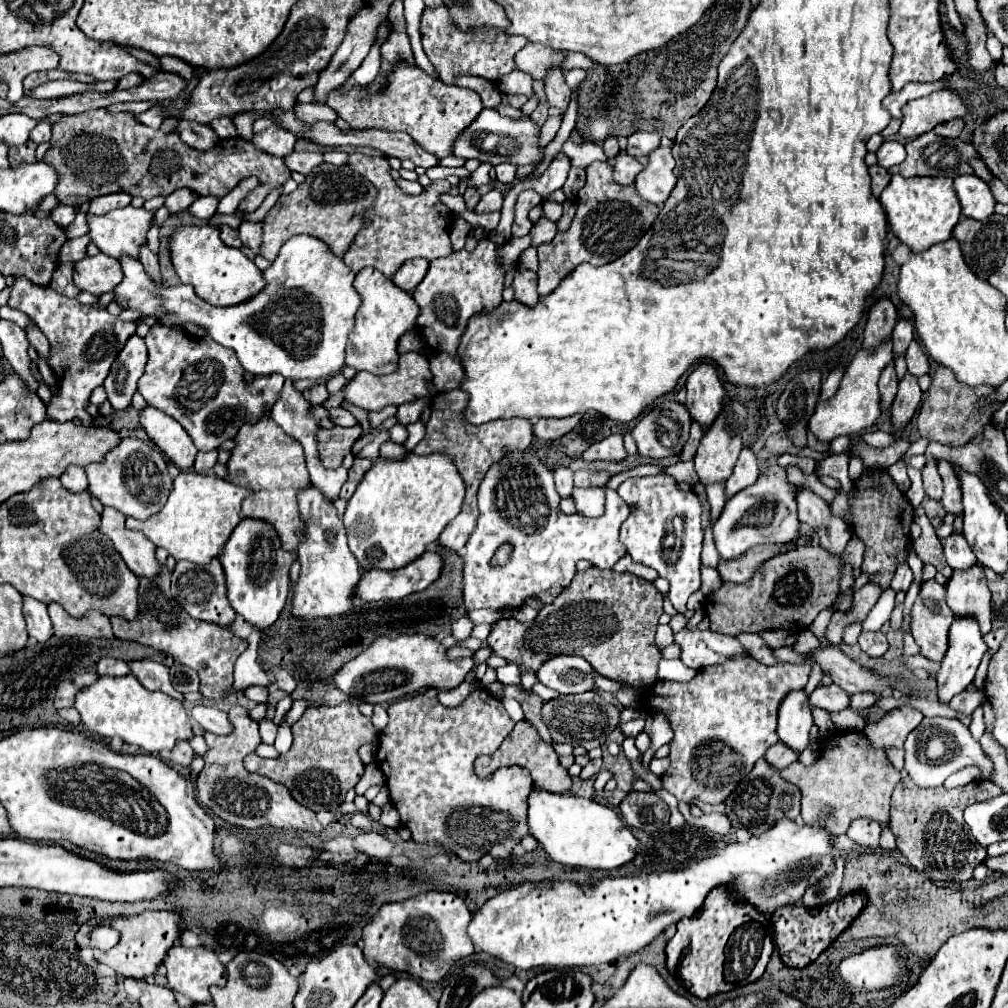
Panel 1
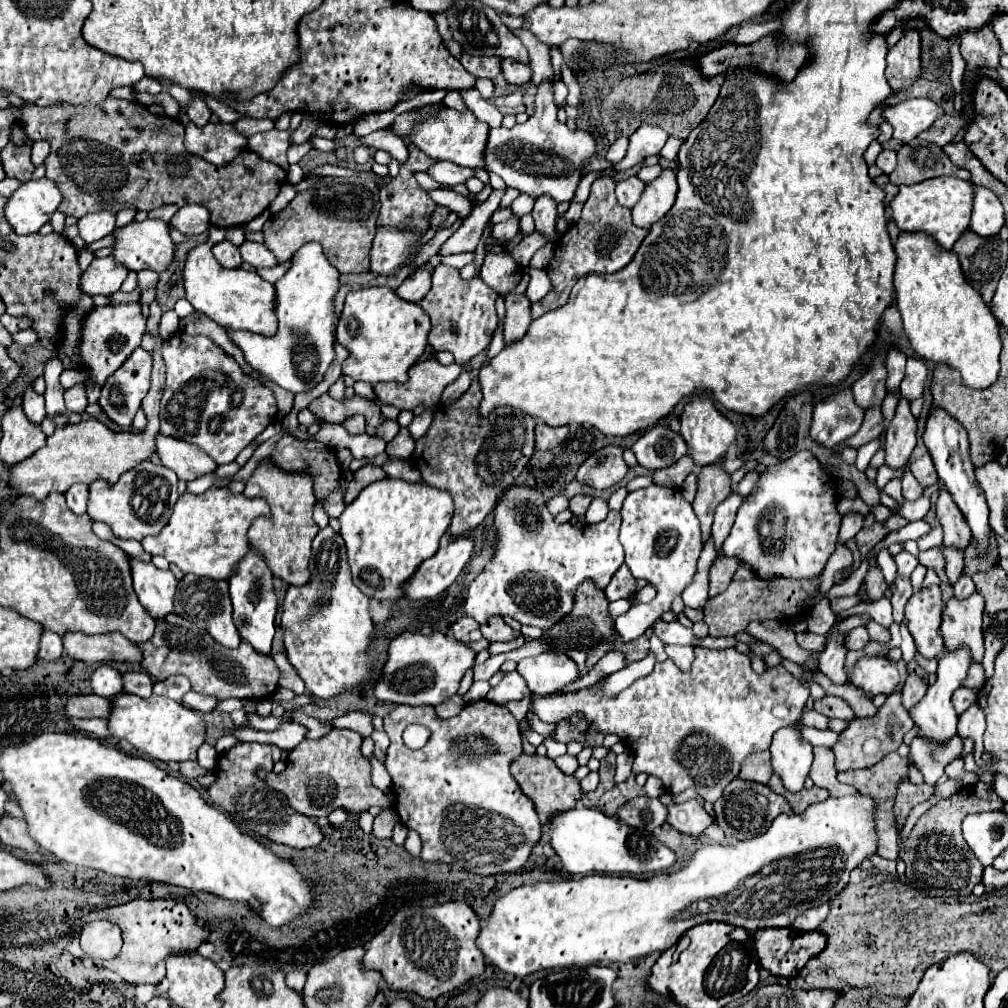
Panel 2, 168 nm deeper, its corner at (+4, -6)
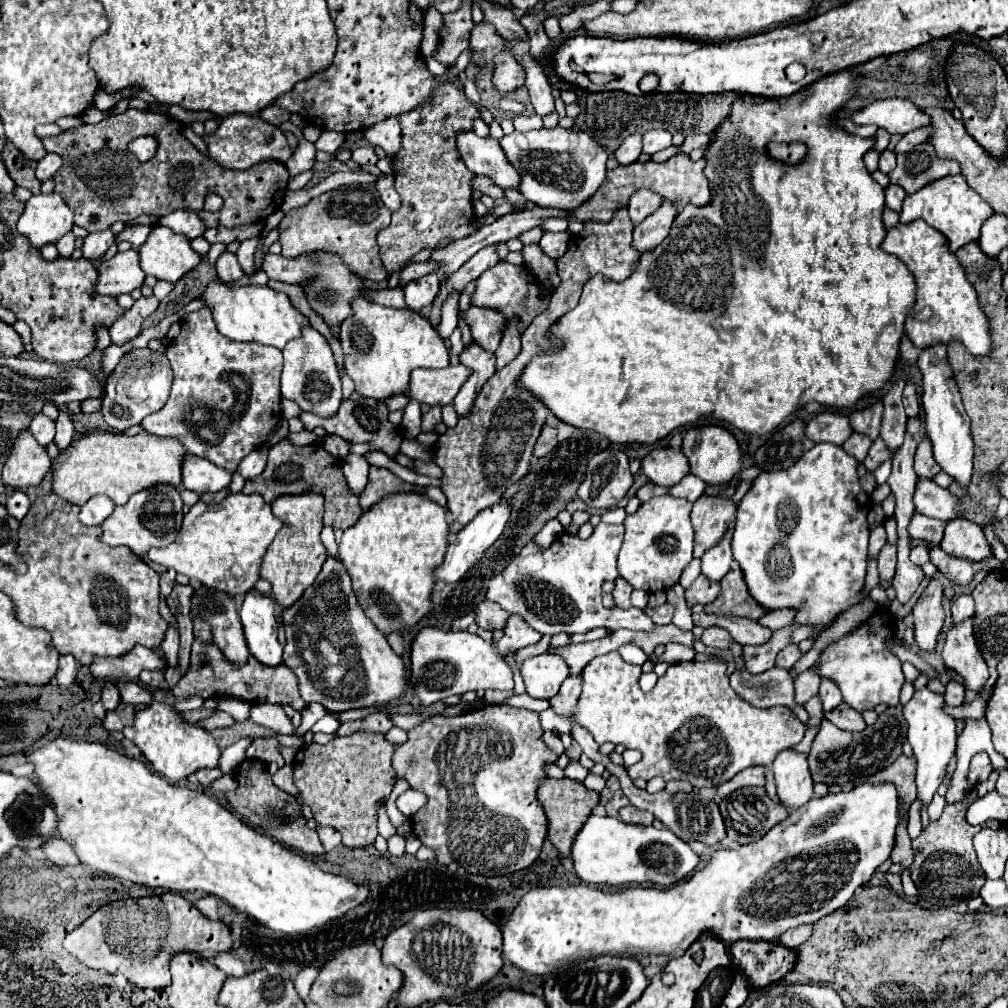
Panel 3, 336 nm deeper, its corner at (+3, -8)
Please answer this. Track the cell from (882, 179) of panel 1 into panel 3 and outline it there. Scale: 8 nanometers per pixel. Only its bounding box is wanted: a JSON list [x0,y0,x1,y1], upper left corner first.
[885,185,905,211]

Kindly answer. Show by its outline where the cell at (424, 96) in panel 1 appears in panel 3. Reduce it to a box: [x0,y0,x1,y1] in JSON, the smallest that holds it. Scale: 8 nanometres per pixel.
[455,131,519,189]

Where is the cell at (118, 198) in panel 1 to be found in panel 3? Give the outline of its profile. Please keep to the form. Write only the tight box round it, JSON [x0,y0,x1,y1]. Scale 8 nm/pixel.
[83,229,115,259]

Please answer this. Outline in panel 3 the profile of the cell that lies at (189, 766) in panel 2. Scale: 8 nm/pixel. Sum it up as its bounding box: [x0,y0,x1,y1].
[195,767,221,787]

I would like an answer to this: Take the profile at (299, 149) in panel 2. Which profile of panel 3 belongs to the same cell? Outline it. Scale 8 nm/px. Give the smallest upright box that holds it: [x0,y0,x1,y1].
[315,131,345,153]

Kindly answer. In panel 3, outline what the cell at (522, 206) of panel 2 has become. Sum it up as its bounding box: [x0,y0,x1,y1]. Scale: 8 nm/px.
[539,218,568,232]

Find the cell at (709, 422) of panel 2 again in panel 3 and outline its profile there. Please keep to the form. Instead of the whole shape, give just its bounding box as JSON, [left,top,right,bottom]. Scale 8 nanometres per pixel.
[683,425,741,485]

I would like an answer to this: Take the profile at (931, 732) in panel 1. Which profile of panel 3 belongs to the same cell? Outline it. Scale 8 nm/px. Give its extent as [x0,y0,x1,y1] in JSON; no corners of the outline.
[927,793,947,821]

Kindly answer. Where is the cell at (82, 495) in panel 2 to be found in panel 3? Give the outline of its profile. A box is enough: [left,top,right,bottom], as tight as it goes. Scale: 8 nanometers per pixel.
[79,495,115,525]

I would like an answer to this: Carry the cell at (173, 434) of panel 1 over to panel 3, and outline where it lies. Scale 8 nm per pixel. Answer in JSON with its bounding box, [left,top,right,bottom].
[181,453,231,493]

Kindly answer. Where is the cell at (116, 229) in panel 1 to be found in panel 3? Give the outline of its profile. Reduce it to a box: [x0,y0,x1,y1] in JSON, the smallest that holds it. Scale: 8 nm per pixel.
[137,225,201,283]

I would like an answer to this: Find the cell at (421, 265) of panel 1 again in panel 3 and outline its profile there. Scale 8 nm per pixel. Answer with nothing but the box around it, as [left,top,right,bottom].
[403,273,439,311]

